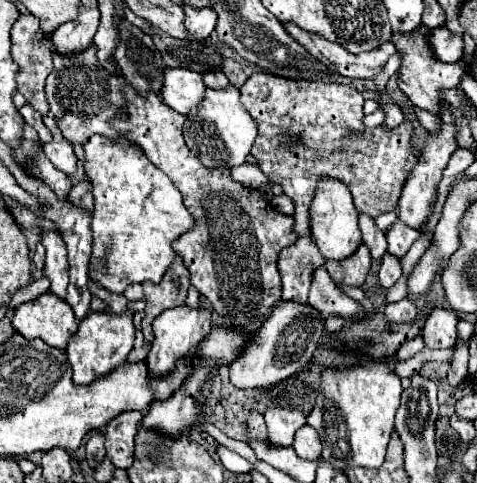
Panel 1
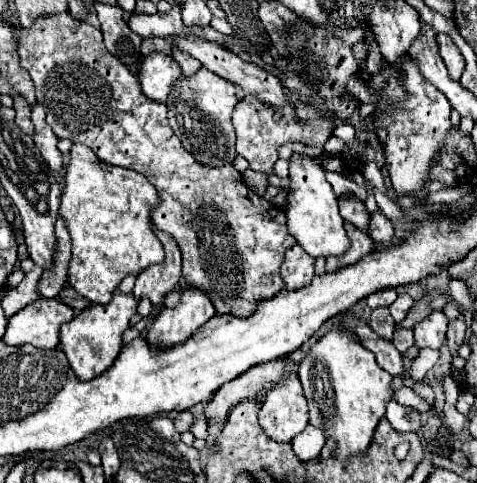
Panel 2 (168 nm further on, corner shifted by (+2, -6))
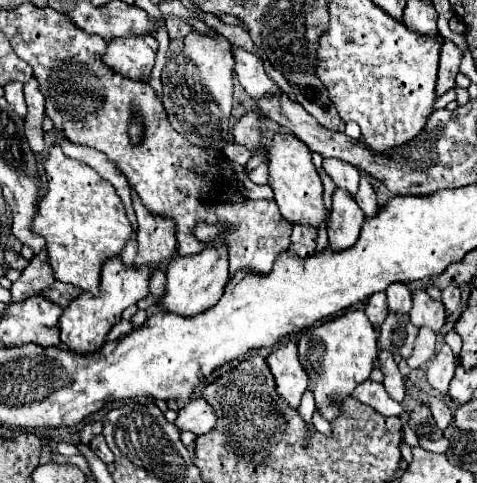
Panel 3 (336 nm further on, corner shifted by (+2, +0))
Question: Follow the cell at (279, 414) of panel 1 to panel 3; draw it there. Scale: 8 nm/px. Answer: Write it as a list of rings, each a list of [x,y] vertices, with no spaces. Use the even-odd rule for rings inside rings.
[[[293,341],[279,343],[267,357],[269,369],[277,383],[277,393],[289,401],[291,407],[299,407],[301,395],[309,385],[309,377],[299,363],[297,345]]]

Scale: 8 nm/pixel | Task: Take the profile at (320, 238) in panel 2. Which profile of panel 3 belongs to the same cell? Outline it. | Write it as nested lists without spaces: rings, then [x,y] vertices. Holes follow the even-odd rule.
[[[277,133],[271,141],[271,145],[267,147],[267,167],[269,167],[269,187],[275,193],[279,213],[287,221],[319,227],[329,217],[329,213],[325,211],[325,205],[323,205],[321,179],[311,161],[311,151],[303,141],[299,141],[291,133]]]

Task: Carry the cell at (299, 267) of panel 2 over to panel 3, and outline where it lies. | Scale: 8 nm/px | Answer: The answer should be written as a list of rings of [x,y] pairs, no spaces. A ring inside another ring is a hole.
[[[293,223],[293,233],[291,233],[289,249],[305,259],[305,257],[315,253],[315,245],[317,245],[317,229],[311,227],[311,225]]]

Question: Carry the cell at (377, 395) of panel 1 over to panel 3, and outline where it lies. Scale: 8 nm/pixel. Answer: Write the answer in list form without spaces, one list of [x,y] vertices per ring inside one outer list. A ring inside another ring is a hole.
[[[355,309],[355,311],[349,311],[341,317],[335,317],[319,327],[311,327],[311,329],[305,329],[299,337],[299,357],[301,357],[301,365],[305,367],[307,375],[309,375],[309,383],[313,387],[313,395],[315,395],[315,403],[317,403],[317,409],[323,413],[323,417],[327,421],[333,421],[339,413],[339,407],[341,405],[331,405],[329,403],[329,395],[339,395],[339,401],[343,401],[345,397],[349,397],[353,393],[353,389],[361,383],[361,381],[367,381],[371,371],[373,371],[373,361],[377,359],[377,335],[375,335],[375,329],[373,325],[369,325],[369,319],[365,317],[365,311],[363,309]]]

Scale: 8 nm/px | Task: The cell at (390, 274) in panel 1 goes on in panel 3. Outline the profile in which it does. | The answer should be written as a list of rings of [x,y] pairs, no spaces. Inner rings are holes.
[[[383,291],[375,293],[373,297],[369,297],[365,313],[367,313],[367,317],[369,317],[369,321],[371,321],[373,327],[379,327],[385,321],[389,309],[387,309],[387,297],[385,297]]]

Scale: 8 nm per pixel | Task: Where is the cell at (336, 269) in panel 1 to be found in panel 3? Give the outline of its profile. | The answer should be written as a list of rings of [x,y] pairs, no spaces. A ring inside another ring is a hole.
[[[337,187],[333,193],[333,209],[327,221],[329,247],[333,251],[349,249],[359,239],[363,219],[365,213],[361,213],[355,199],[345,189]]]

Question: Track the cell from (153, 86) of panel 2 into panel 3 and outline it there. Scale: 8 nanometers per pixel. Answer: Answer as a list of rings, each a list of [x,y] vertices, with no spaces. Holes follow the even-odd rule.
[[[129,35],[121,39],[111,39],[101,59],[111,69],[117,69],[117,73],[125,77],[133,77],[133,81],[147,81],[155,63],[155,53],[157,53],[155,49],[157,49],[157,41],[151,35]]]

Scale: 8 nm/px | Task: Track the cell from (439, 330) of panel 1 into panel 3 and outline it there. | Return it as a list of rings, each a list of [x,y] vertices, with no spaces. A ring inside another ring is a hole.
[[[415,289],[409,317],[415,327],[429,327],[437,333],[445,323],[445,305],[431,299],[425,289]]]

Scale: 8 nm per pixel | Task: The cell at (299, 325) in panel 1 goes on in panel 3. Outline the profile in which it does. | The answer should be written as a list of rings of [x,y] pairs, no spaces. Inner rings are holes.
[[[191,399],[177,411],[175,427],[179,431],[191,431],[195,435],[203,435],[213,429],[215,421],[217,421],[217,417],[213,417],[213,409],[209,409],[209,405],[205,405],[205,401]]]

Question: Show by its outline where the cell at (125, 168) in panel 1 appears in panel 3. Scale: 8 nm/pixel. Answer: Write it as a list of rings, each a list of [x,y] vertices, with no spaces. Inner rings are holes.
[[[59,147],[49,149],[45,173],[47,193],[37,205],[31,231],[45,239],[47,259],[57,281],[71,283],[97,295],[101,265],[109,257],[121,255],[131,235],[131,223],[125,217],[123,203],[109,181],[101,179],[85,163],[65,157]]]

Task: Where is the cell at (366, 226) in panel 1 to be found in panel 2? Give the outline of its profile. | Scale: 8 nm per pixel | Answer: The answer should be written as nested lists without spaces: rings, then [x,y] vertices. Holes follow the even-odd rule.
[[[341,197],[339,199],[339,211],[341,211],[341,217],[345,221],[353,223],[363,233],[369,233],[369,219],[371,219],[371,215],[369,215],[369,211],[367,211],[363,201]]]

